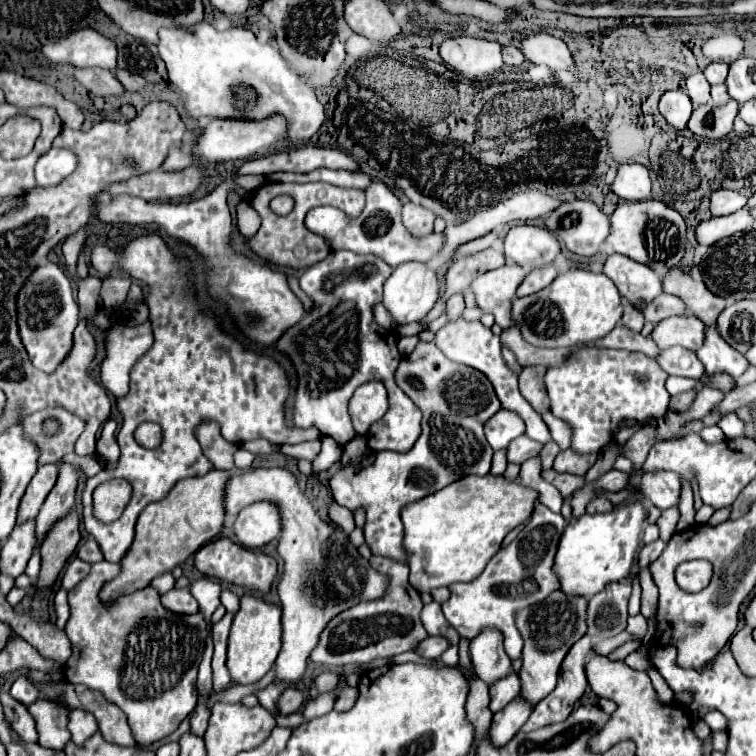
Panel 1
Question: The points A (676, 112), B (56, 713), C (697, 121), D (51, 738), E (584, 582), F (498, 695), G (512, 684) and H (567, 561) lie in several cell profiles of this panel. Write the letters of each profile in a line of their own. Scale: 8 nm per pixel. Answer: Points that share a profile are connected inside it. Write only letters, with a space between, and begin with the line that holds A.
A
B D
C
E H
F G

